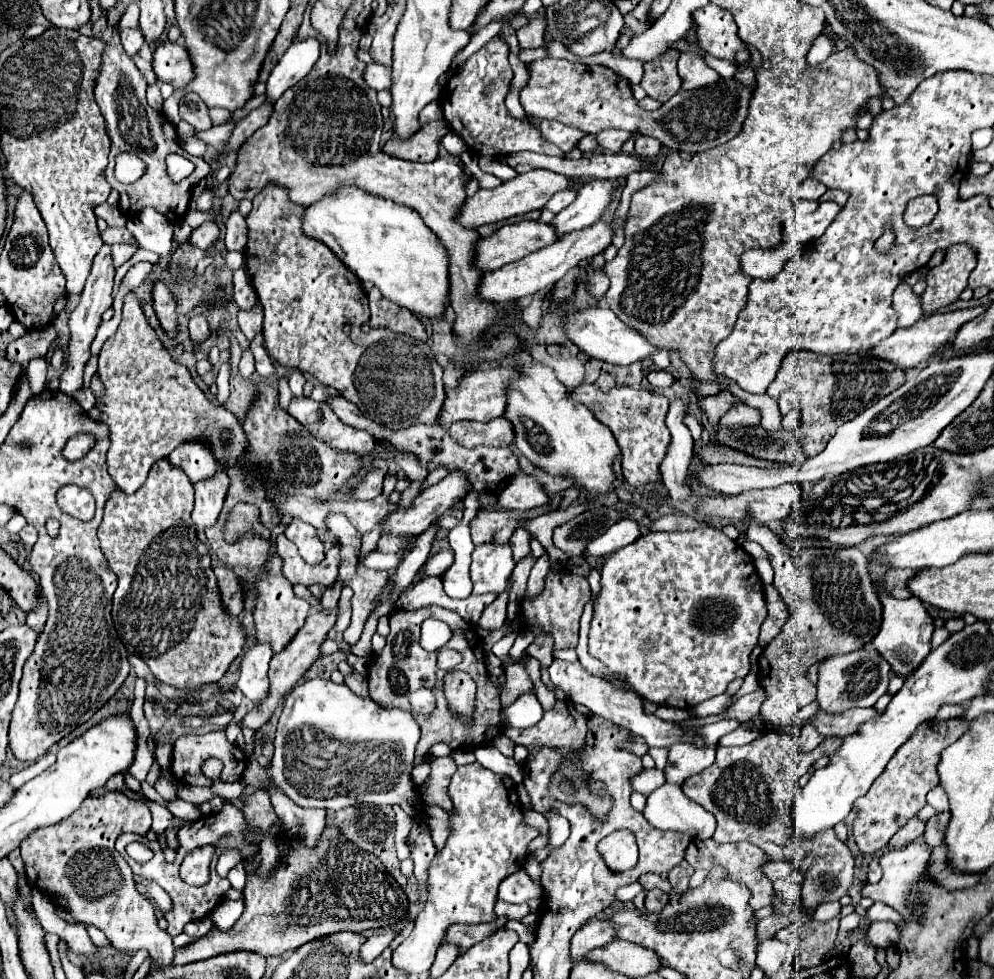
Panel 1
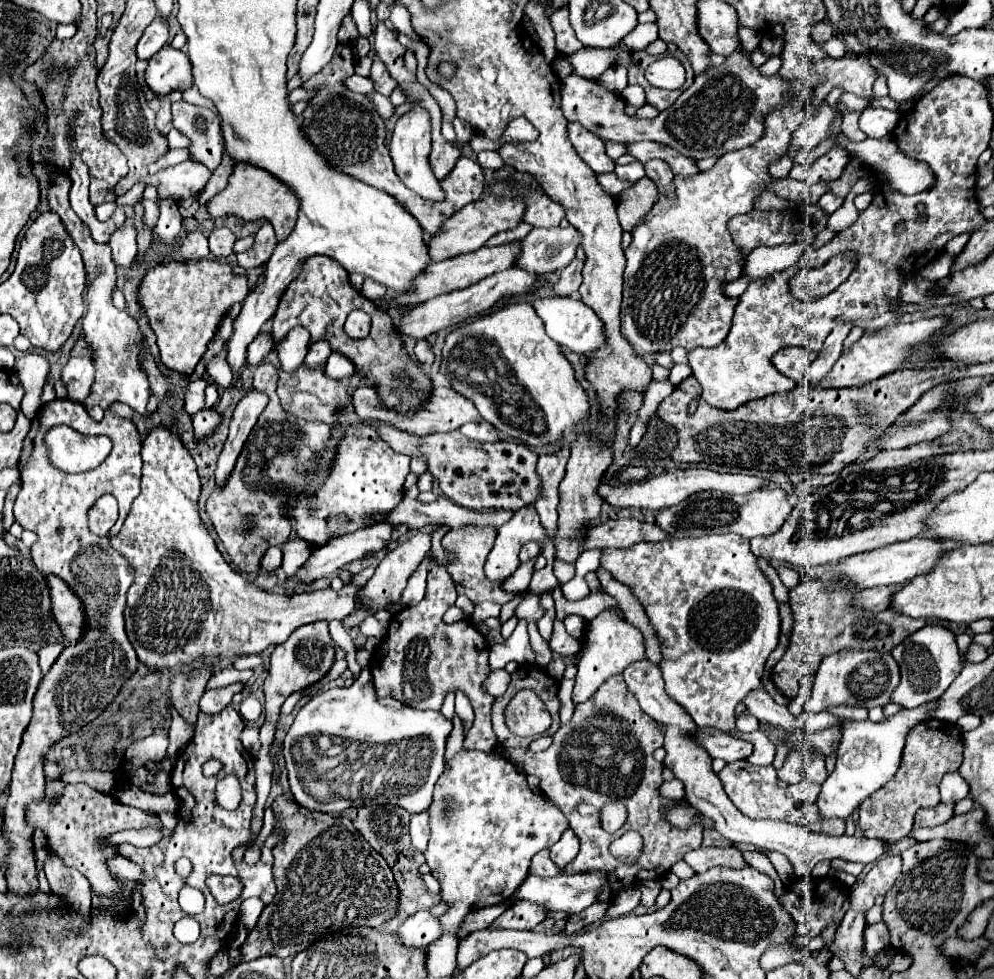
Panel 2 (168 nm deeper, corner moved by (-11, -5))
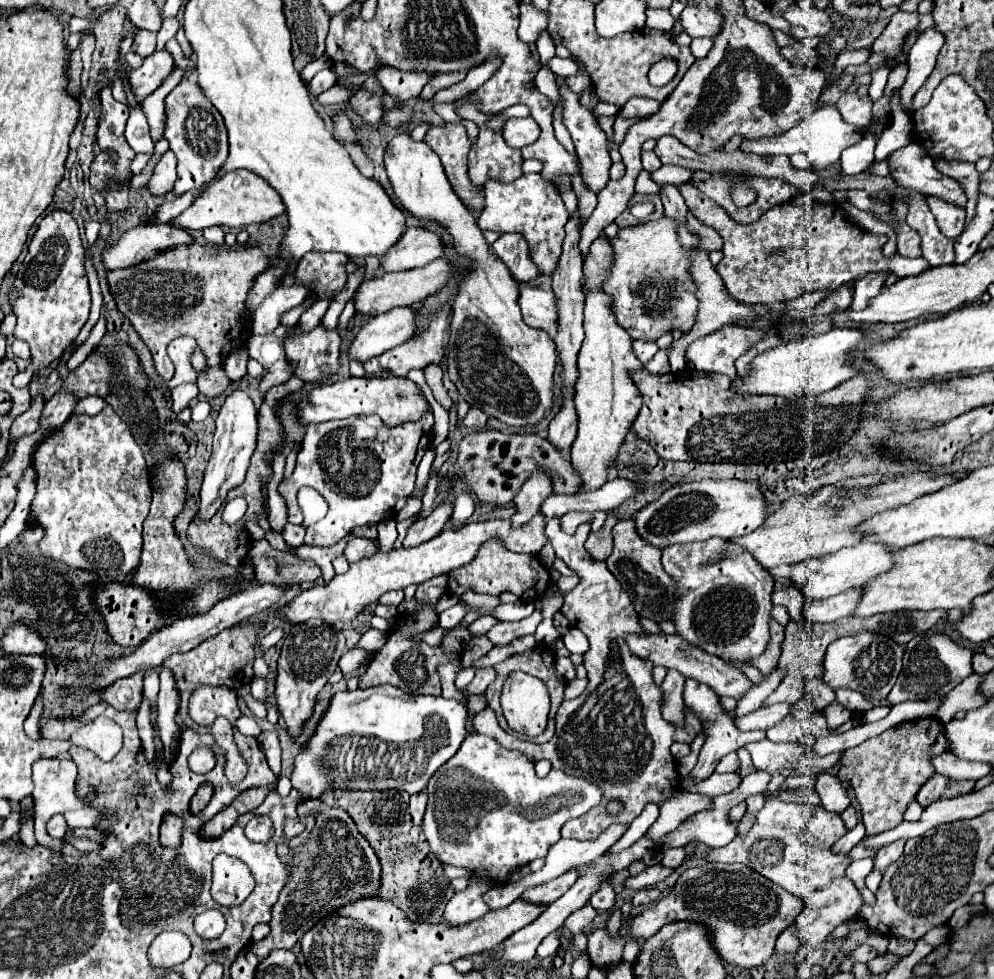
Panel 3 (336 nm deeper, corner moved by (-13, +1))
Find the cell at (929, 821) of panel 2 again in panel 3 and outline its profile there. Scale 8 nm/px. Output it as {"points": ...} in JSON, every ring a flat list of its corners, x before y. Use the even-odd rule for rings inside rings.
{"points":[[935,775,917,793,917,803,921,807,927,807,927,805,935,803,935,799,951,799,951,797,957,797,957,795,965,795,965,793,973,791,973,785,975,785,975,781,951,783,943,775]]}

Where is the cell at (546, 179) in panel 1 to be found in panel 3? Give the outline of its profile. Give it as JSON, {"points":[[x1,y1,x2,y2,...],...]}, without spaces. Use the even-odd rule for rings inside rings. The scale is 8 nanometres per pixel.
{"points":[[411,227,399,239,399,243,383,257,381,267,385,271,405,271,423,267,443,257,445,243,437,231,425,227]]}

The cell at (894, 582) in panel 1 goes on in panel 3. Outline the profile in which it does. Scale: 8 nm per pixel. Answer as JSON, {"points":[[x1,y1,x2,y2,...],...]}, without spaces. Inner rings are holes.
{"points":[[847,589,845,593,839,593,831,599,821,601,807,601,803,615,811,623,829,623,837,621,841,617,853,615,855,605,859,605,859,597,863,597,863,589]]}

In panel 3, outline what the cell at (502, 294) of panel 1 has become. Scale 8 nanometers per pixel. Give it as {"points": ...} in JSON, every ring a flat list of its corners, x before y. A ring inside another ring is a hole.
{"points":[[397,307,365,321,349,347,349,357,367,361,413,337,417,327,417,307]]}

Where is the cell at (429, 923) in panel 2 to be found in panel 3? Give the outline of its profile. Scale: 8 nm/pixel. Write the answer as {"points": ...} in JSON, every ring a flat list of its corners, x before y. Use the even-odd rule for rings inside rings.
{"points":[[471,877,471,883,465,891,459,891,451,897,443,911,443,921,451,927,459,927,465,923,471,923,483,915,487,915,491,909,487,909,487,903,481,899,481,895,491,889,491,885,479,877]]}

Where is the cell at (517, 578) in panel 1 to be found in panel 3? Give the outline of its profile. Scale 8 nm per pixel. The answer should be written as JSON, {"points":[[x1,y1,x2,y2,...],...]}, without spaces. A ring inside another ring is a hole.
{"points":[[482,616,475,620,469,627,471,635,482,635,487,632,498,623,498,621,491,616]]}

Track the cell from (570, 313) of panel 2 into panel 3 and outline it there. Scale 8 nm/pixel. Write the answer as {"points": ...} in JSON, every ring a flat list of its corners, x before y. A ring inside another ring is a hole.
{"points":[[523,287,519,295,519,305,523,313,523,321,531,327,545,329,551,337,557,333,557,321,559,321,559,309,557,309,557,297,551,289,541,287]]}

